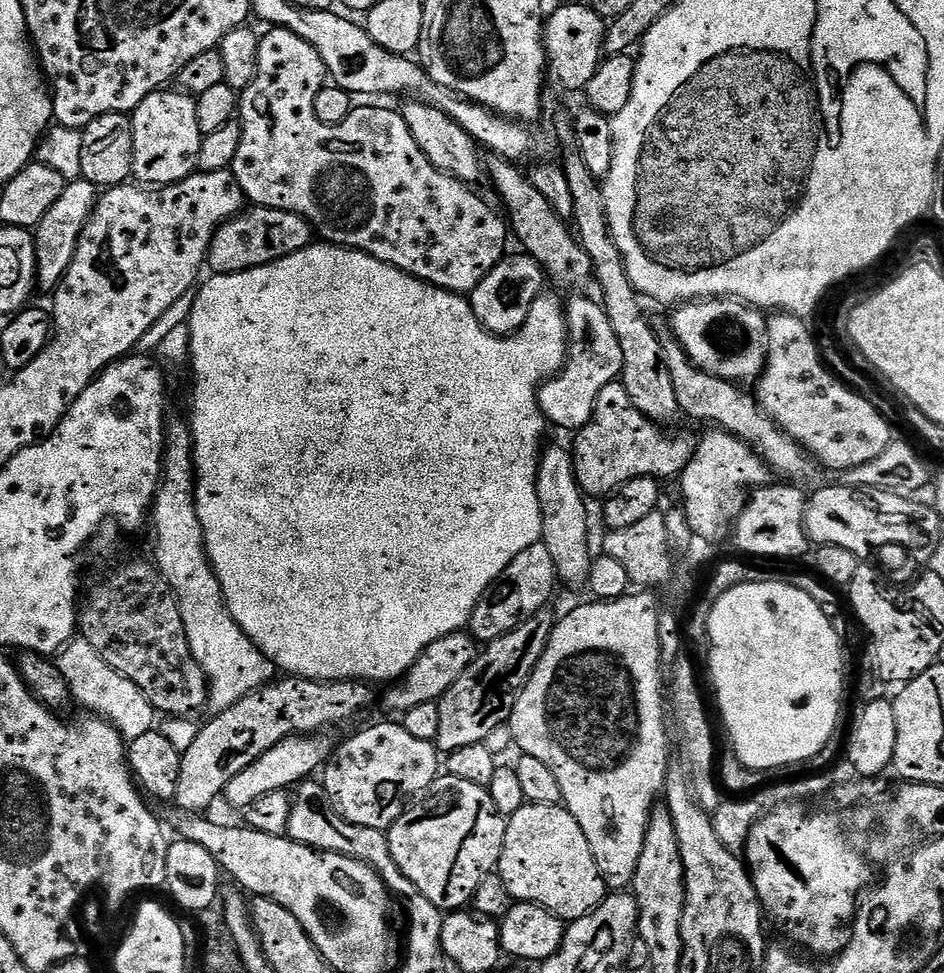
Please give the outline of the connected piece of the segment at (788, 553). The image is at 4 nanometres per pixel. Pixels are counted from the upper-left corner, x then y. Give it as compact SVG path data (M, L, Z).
M769 482L747 497L743 510L734 521L734 540L736 536L736 544L745 552L741 552L745 557L792 562L795 556L809 551L810 541L804 528L804 512L809 497L806 492L804 496L800 488L803 487L792 482Z

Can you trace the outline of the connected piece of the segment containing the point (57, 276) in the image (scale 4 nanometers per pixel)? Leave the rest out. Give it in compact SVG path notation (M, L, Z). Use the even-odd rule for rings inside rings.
M81 178L68 182L61 197L54 202L53 208L35 226L36 282L41 289L55 290L60 285L70 262L74 262L78 238L94 210L97 199L98 189L89 180Z

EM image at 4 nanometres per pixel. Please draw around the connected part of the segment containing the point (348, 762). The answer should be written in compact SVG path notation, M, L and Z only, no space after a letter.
M400 722L372 724L369 728L354 733L341 748L339 745L333 751L328 757L328 763L322 769L322 783L338 814L342 814L358 826L387 830L404 813L406 802L427 793L436 783L441 772L442 756L433 741L413 738Z

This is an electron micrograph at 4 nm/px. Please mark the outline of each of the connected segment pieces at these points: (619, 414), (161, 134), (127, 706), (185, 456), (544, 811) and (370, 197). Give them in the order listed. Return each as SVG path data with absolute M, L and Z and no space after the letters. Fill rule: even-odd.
M620 382L602 386L592 417L577 432L580 433L570 444L570 451L580 491L589 497L607 498L634 478L654 476L664 482L667 476L679 477L688 462L686 448L684 452L683 446L674 437L667 436L661 425L638 411Z
M161 90L150 94L133 110L134 162L131 179L140 186L164 188L182 182L197 171L196 159L200 149L198 110L193 97L183 90Z
M84 637L74 638L71 643L57 655L59 672L72 692L72 700L79 703L87 713L106 719L116 729L125 741L131 742L144 734L153 731L154 720L158 714L149 699L142 694L142 690L134 682L130 682L124 675L118 674L109 666L104 658L95 650Z
M169 415L164 421L164 469L160 472L160 485L156 488L156 497L150 509L150 528L156 539L156 557L154 563L164 576L165 582L172 587L172 593L182 614L182 626L186 626L186 638L190 642L190 650L208 676L208 708L213 713L234 706L246 694L273 683L278 669L273 657L262 654L258 646L254 646L251 635L244 631L244 626L234 622L230 610L224 605L224 595L216 577L216 571L208 560L208 551L204 548L202 522L196 509L196 469L192 463L192 429L189 421L180 416Z
M526 802L513 816L507 817L507 821L508 829L500 855L498 875L502 882L506 882L506 890L510 890L513 901L542 906L565 922L590 914L602 903L606 885L600 877L598 862L594 862L594 850L590 850L590 842L586 842L582 826L574 822L574 814L570 814L563 803L542 806Z
M269 27L267 31L268 33L260 36L254 82L238 96L238 119L242 130L242 142L238 146L238 154L234 158L230 171L235 174L238 186L243 190L245 197L255 207L286 210L290 214L298 214L302 218L306 218L313 233L321 241L336 244L339 248L352 248L356 252L365 252L367 256L378 258L378 262L386 262L414 278L424 280L447 292L471 294L506 255L504 247L507 246L508 240L510 244L510 228L505 217L503 215L496 216L495 210L488 205L489 201L481 196L479 191L473 190L458 178L438 170L429 162L426 154L422 154L418 142L414 142L414 134L410 134L410 126L406 126L401 111L378 106L374 108L356 106L346 118L346 122L338 122L338 126L318 122L318 118L314 114L314 98L318 98L318 90L322 90L326 86L326 69L318 50L314 46L310 46L310 42L298 38L298 34L285 28Z

